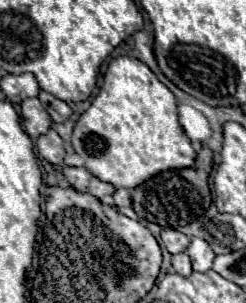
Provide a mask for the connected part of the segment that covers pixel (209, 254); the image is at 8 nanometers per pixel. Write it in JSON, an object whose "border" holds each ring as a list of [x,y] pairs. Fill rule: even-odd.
{"border":[[[192,238],[186,254],[192,260],[192,270],[194,272],[208,272],[212,268],[212,260],[214,260],[214,252],[208,246],[206,240],[202,238]]]}

